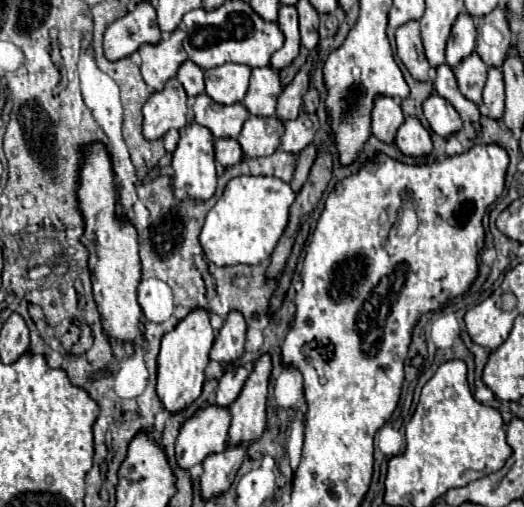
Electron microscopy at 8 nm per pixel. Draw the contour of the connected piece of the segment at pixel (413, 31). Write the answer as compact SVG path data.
M408 21L396 29L396 53L410 75L418 81L426 81L430 73L428 59L420 41L420 23Z

